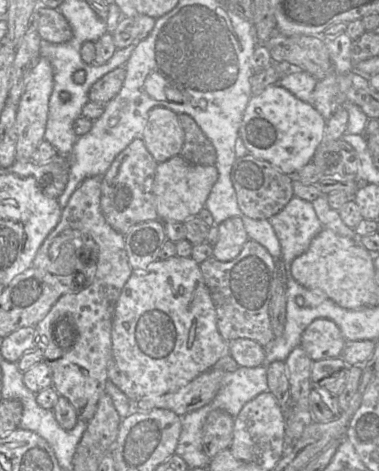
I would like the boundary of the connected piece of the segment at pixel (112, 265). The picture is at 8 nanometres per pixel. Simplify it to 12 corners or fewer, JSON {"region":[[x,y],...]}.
{"region":[[84,180],[32,267],[67,229],[98,246],[93,282],[36,326],[57,393],[92,419],[107,383],[112,324],[134,273],[125,235]]}

